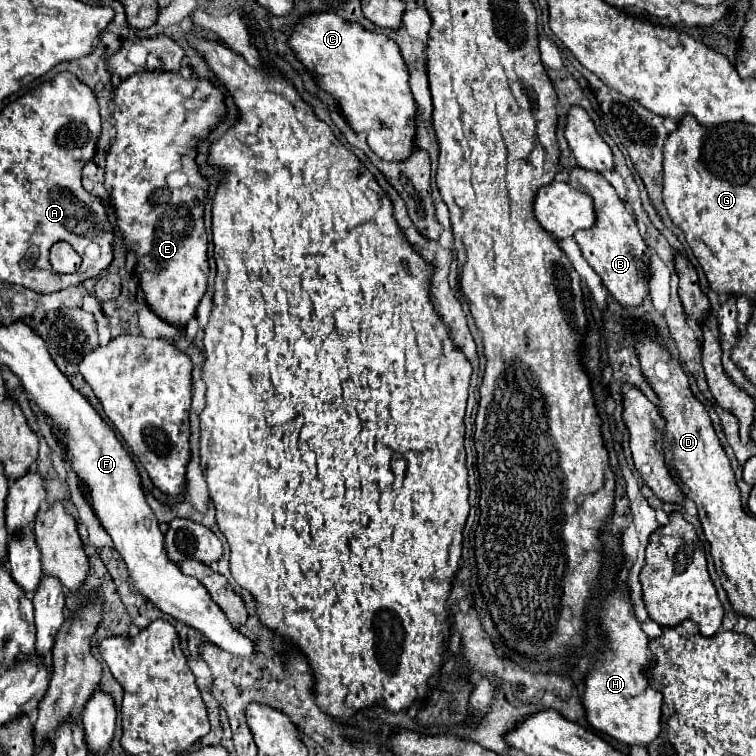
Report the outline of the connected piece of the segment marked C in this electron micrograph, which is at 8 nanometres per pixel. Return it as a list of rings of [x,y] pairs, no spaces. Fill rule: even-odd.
[[[310,14],[296,22],[286,44],[310,74],[314,68],[316,84],[338,100],[350,128],[366,132],[366,142],[376,156],[392,162],[410,156],[414,150],[416,102],[408,84],[408,68],[394,40],[336,14]]]

